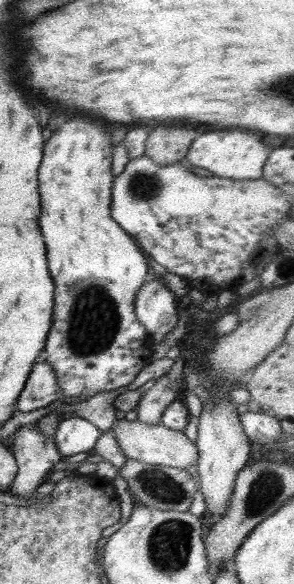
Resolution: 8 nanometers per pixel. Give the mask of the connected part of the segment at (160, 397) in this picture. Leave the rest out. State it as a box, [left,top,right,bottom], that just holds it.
[138,373,182,423]

